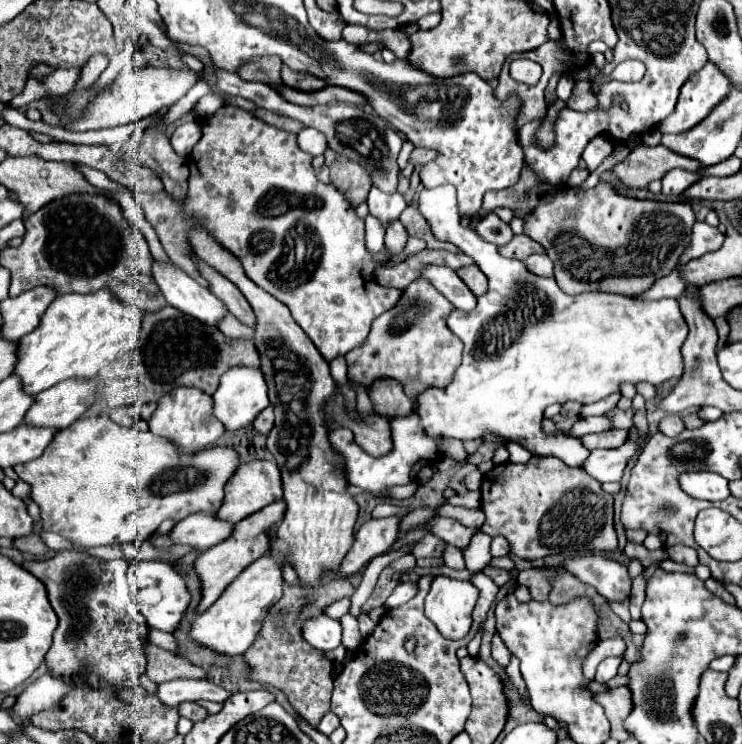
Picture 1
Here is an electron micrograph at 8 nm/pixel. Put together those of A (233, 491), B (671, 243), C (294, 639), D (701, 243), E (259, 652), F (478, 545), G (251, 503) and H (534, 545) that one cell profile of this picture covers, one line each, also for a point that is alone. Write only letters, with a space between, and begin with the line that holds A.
A G
B
C E
D
F
H

